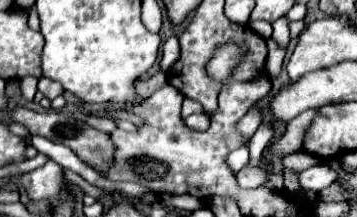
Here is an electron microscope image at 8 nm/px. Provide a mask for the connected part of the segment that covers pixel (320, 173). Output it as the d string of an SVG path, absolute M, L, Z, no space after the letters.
M318 164L318 166L312 166L304 172L300 172L302 190L320 192L320 190L328 188L330 184L334 184L336 180L338 180L338 172L332 170L328 164Z

